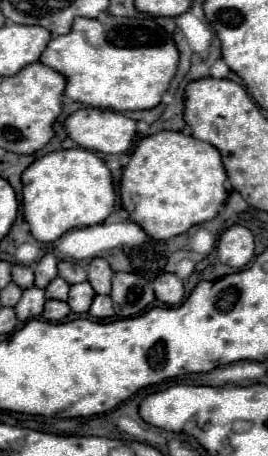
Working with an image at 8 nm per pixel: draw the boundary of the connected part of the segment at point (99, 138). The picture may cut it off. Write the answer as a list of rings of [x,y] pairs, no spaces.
[[[79,109],[63,121],[65,133],[83,149],[125,153],[135,139],[135,121],[105,109]]]

